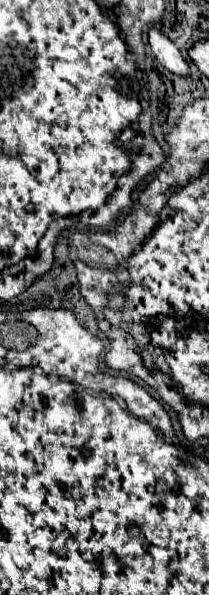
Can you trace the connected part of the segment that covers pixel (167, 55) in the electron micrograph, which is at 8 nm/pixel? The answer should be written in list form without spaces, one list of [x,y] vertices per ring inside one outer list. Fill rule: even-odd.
[[[152,28],[152,30],[148,32],[148,42],[150,42],[150,48],[152,48],[156,60],[158,60],[164,68],[168,68],[172,74],[178,74],[178,76],[182,76],[182,78],[186,78],[186,76],[190,74],[188,62],[182,58],[182,54],[180,54],[180,50],[176,48],[176,44],[162,34],[162,30]]]

